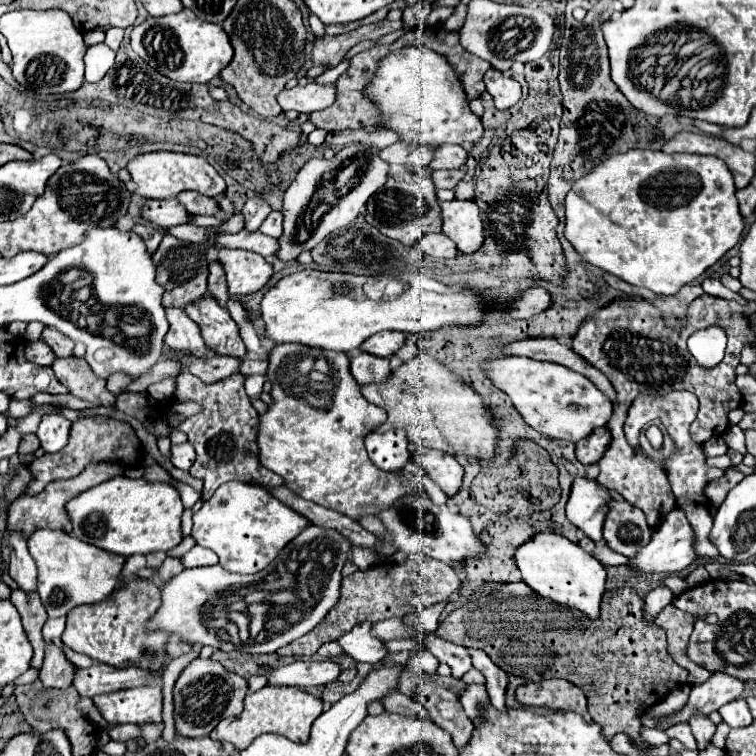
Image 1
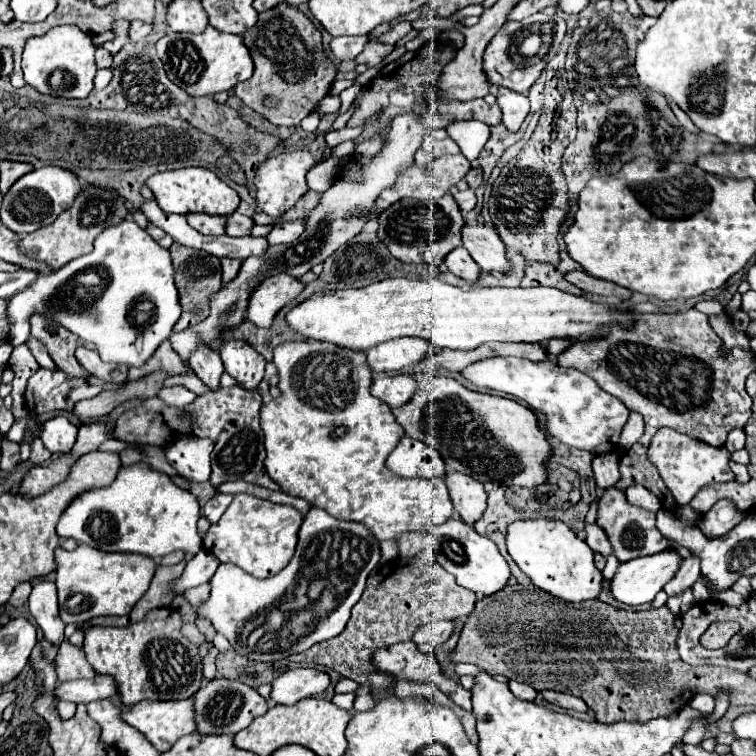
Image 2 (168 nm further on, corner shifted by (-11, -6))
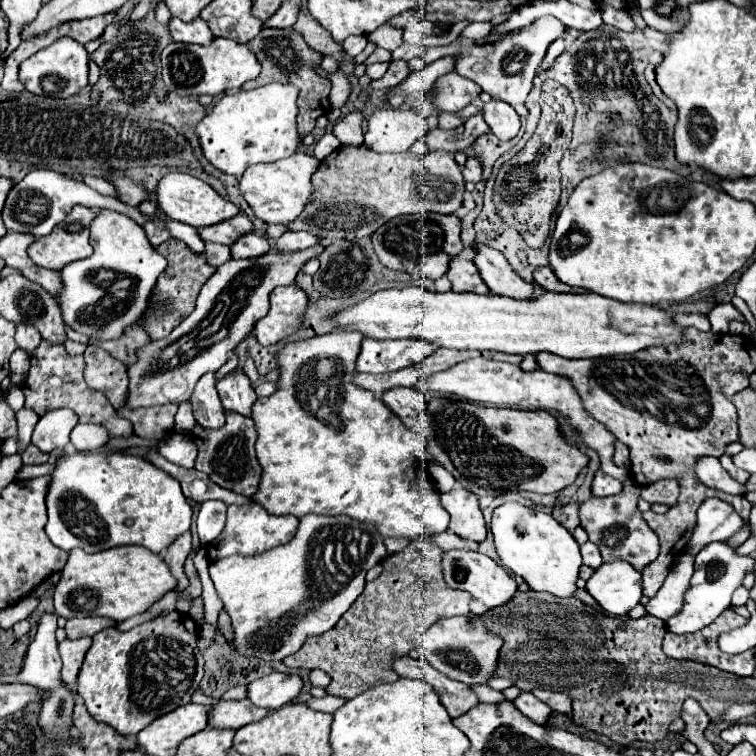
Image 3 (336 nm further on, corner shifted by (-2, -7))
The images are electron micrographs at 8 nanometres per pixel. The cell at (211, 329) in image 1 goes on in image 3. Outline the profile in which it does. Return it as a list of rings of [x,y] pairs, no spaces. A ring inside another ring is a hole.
[[[235,368],[231,374],[221,378],[217,382],[217,390],[225,412],[241,414],[247,418],[251,416],[251,406],[255,404],[257,394],[241,368]]]

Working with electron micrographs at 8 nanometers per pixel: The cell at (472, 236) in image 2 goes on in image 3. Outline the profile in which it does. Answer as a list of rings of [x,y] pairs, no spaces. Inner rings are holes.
[[[479,248],[479,252],[475,252],[473,260],[493,294],[509,296],[515,300],[533,300],[535,298],[535,286],[527,284],[519,276],[515,276],[515,272],[511,272],[511,266],[507,264],[507,260],[503,260],[501,252],[495,252],[491,248]]]

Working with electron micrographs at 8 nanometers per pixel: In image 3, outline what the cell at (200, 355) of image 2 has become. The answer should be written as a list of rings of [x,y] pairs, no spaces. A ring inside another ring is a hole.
[[[207,374],[199,380],[195,386],[195,392],[191,396],[191,406],[193,406],[193,416],[197,424],[205,430],[217,430],[225,424],[225,410],[221,406],[221,400],[217,396],[215,388],[217,380],[215,374]]]

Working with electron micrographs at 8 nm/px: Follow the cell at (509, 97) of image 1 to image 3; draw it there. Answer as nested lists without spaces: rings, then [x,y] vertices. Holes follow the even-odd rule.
[[[487,102],[483,106],[483,120],[487,122],[491,134],[495,134],[499,140],[513,140],[519,134],[519,116],[507,102]]]

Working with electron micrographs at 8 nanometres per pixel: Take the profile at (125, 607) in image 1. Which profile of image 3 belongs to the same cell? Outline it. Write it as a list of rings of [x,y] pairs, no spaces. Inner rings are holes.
[[[177,610],[129,632],[105,628],[95,634],[77,682],[89,714],[121,736],[137,736],[157,716],[189,704],[203,678],[203,654],[197,650],[197,640],[197,622]]]

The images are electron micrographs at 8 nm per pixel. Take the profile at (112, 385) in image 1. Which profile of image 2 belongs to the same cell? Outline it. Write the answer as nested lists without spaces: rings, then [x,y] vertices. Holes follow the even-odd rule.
[[[164,341],[158,349],[156,349],[156,355],[152,355],[152,359],[140,367],[140,369],[130,369],[128,371],[128,381],[138,381],[158,369],[164,369],[168,375],[194,375],[192,367],[186,365],[180,355],[172,349],[170,341]]]

